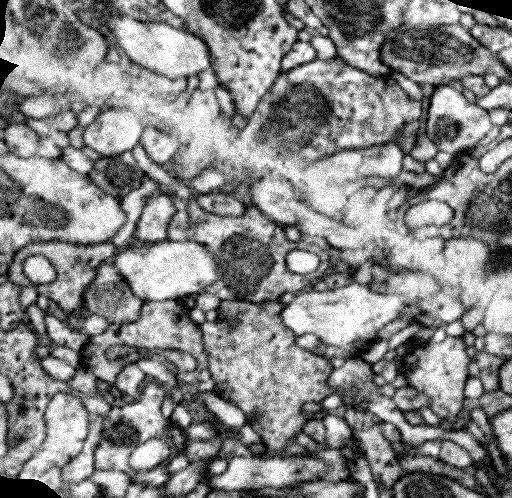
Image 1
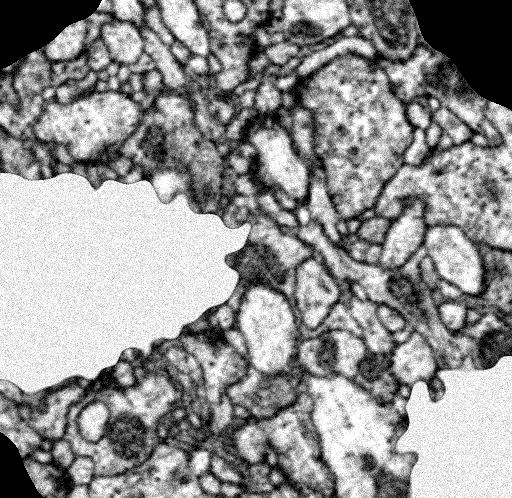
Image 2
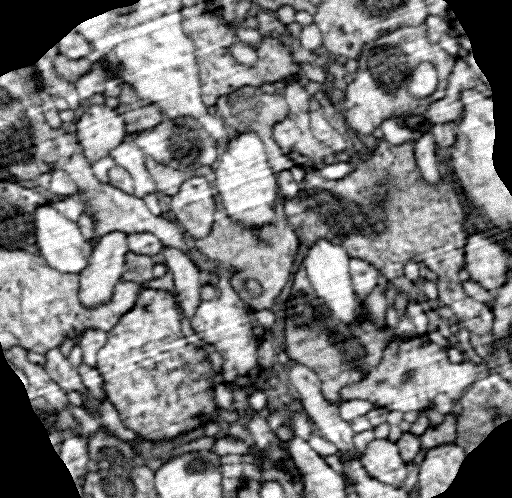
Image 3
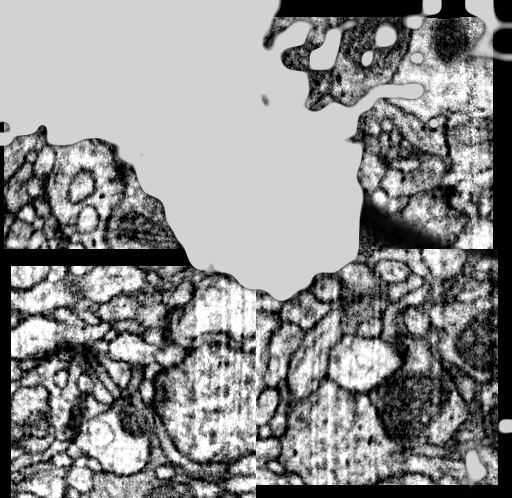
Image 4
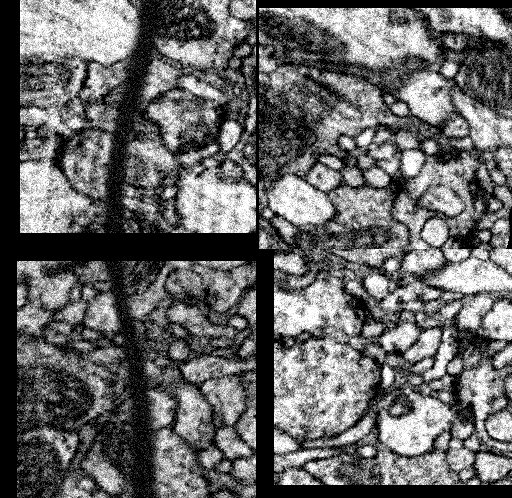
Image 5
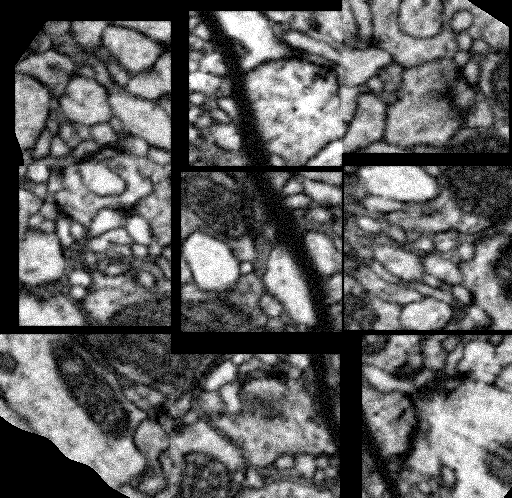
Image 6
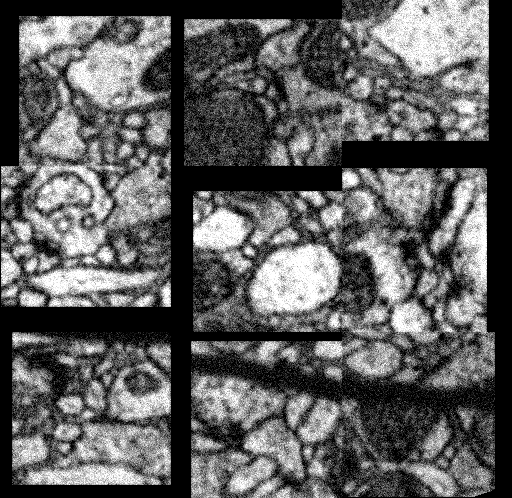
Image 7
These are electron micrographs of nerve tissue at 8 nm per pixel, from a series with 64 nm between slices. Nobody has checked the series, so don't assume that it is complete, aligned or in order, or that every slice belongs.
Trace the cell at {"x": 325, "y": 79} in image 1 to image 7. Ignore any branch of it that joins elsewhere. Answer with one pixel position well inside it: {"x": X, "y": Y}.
{"x": 229, "y": 388}

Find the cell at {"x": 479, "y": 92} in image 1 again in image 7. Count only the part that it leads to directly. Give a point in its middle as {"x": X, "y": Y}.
{"x": 64, "y": 431}

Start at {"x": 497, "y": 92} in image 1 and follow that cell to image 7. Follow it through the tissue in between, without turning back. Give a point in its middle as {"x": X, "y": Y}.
{"x": 23, "y": 452}

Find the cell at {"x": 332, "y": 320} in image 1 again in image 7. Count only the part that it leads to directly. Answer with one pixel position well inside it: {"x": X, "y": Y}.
{"x": 226, "y": 230}

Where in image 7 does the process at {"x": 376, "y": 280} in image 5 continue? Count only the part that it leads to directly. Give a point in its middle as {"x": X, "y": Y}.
{"x": 118, "y": 300}

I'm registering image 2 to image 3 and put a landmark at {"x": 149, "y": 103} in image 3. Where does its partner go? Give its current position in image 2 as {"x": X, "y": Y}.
{"x": 364, "y": 393}

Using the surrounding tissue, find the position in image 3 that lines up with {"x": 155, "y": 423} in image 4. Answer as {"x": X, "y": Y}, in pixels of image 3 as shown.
{"x": 183, "y": 441}

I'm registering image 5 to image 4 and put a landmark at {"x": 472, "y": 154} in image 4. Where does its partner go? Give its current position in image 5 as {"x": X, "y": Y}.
{"x": 54, "y": 95}

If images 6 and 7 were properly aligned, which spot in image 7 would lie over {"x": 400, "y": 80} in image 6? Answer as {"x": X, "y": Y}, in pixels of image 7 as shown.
{"x": 325, "y": 465}

